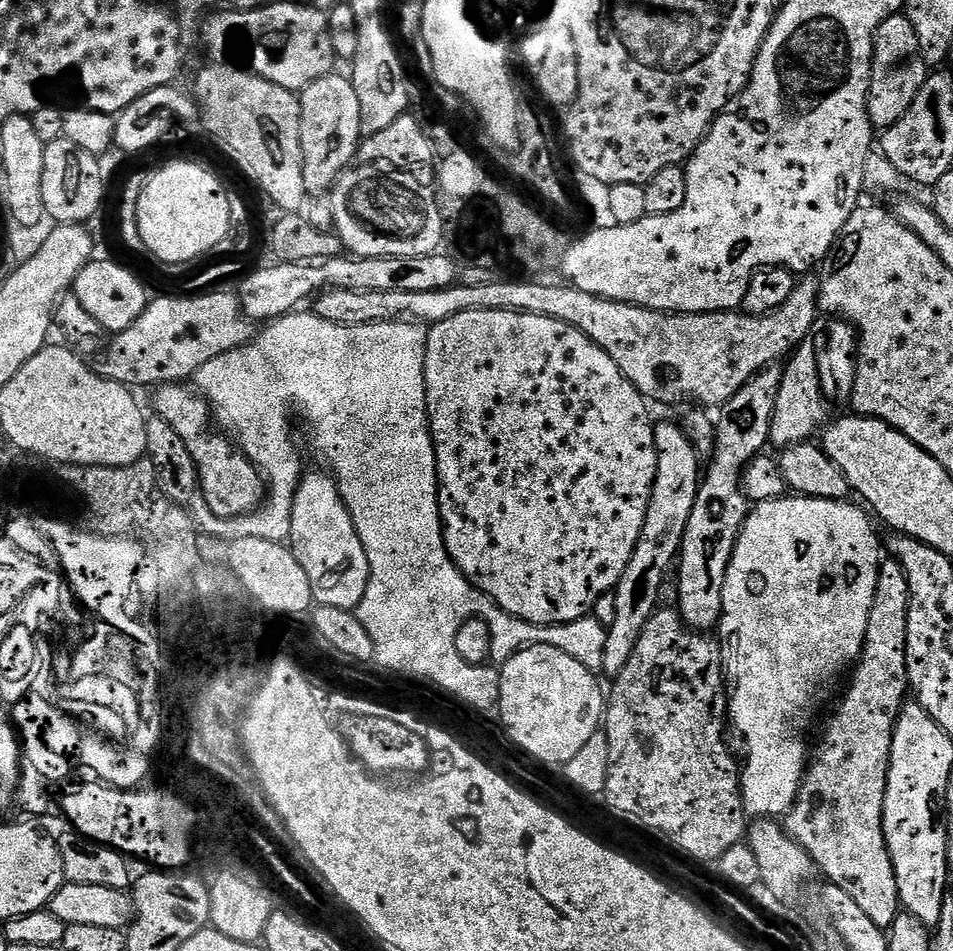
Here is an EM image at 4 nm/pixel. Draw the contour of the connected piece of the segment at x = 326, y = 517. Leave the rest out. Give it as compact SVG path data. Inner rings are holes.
M305 471L301 475L300 485L292 496L290 534L286 544L310 581L313 601L319 606L336 606L338 610L351 612L366 594L370 562L335 479L324 472Z

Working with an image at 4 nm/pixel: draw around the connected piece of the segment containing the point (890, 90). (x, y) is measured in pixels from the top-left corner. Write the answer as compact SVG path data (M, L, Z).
M902 14L886 18L876 31L876 50L872 54L872 81L868 91L868 117L873 129L883 130L894 126L906 110L910 110L910 102L918 94L924 84L926 66L918 50L918 34L914 34L914 26Z

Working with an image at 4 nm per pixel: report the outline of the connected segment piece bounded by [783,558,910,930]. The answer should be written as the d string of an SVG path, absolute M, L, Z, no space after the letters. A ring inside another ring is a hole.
M885 559L878 570L878 586L874 594L874 606L870 610L870 622L866 626L864 649L855 661L852 681L844 701L836 708L820 745L815 745L814 755L800 781L796 805L788 812L783 826L790 838L810 854L813 865L824 871L824 880L838 886L858 902L875 925L885 930L891 928L894 918L900 915L898 882L894 878L894 866L886 850L886 838L882 830L882 810L886 798L886 778L890 766L890 746L900 709L909 695L908 671L906 670L906 622L908 621L908 595L906 570L897 560Z

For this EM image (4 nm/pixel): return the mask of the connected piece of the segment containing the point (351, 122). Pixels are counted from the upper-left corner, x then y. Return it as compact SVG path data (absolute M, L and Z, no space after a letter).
M329 74L310 82L300 98L300 137L302 138L302 178L309 197L331 193L336 181L355 161L360 150L360 111L358 93L347 75Z

